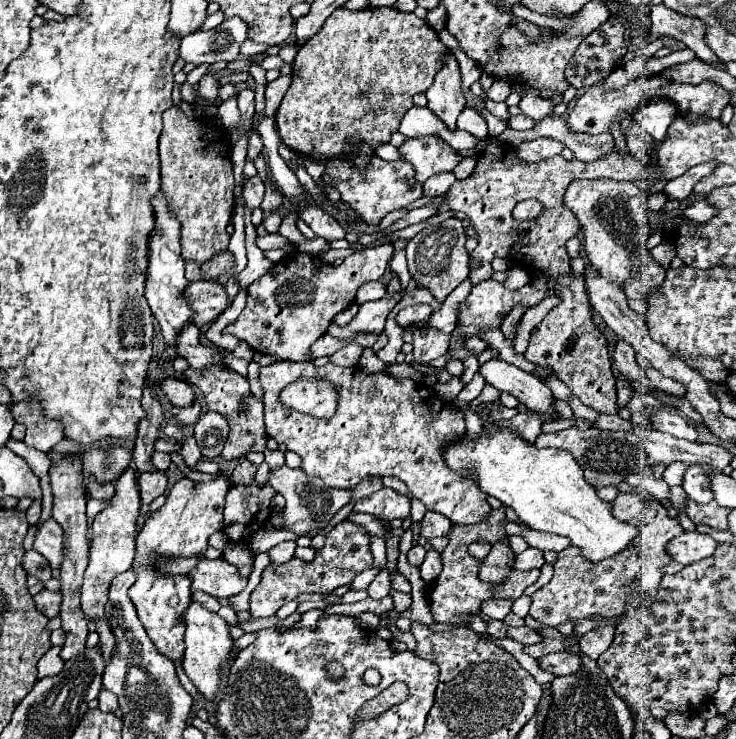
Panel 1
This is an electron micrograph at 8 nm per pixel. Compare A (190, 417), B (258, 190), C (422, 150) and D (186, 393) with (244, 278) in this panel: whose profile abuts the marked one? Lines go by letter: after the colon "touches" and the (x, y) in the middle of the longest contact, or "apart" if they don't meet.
A: apart
B: touches (246, 206)
C: apart
D: apart

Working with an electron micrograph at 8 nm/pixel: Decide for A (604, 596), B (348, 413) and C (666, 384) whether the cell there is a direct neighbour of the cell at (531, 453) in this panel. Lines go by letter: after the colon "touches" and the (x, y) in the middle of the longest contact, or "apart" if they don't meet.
A: touches (617, 553)
B: touches (462, 472)
C: apart

